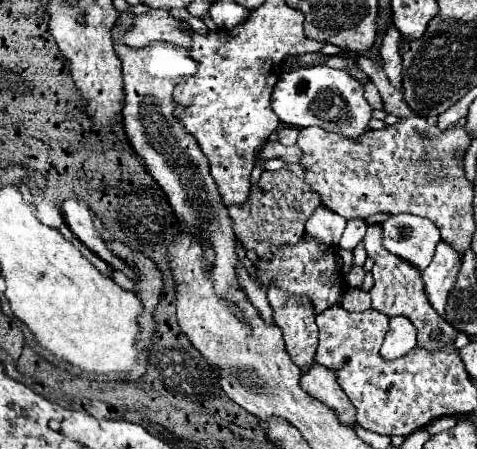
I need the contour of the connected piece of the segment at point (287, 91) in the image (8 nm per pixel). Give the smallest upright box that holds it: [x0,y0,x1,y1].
[271,64,371,138]

